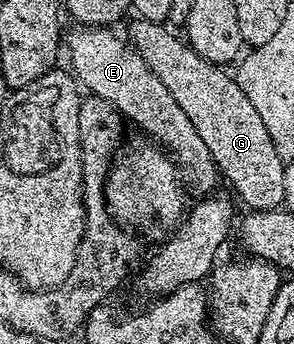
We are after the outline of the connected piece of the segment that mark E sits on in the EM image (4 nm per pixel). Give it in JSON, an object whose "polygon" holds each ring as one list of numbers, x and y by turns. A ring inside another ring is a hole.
{"polygon":[[79,26,68,38,66,35,65,50,71,53,70,69,74,77,88,95,109,100,124,119,131,121,132,118,144,130,144,135,154,139,170,155,186,185,190,189,192,186,196,195,210,195,219,186,221,175,209,148,205,148,205,140,201,140,197,128,193,128,193,120,189,120,181,104,173,100,173,92,153,76,143,57,136,54,123,38,114,38,111,32,107,28]]}

